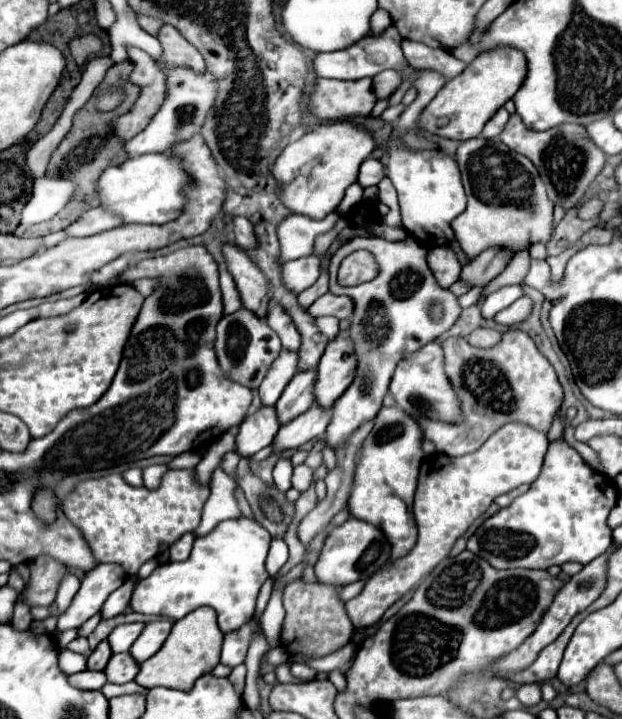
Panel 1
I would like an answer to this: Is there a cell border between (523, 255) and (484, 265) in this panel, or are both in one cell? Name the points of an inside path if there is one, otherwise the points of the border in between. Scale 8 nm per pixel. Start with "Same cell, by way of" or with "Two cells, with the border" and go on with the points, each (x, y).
Two cells, with the border (484, 287), (505, 270), (505, 268), (512, 260), (512, 255)

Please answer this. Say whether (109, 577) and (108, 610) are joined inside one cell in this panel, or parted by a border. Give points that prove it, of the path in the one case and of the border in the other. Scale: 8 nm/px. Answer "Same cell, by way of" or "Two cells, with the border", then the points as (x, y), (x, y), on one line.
Two cells, with the border (100, 613), (103, 604), (107, 601), (107, 598), (109, 598), (109, 596), (113, 592), (115, 592), (115, 590), (118, 590), (129, 578)

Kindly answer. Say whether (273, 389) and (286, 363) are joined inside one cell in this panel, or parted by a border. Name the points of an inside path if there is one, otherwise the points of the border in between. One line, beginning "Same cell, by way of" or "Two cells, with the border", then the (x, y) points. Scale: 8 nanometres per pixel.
Same cell, by way of (279, 377)

